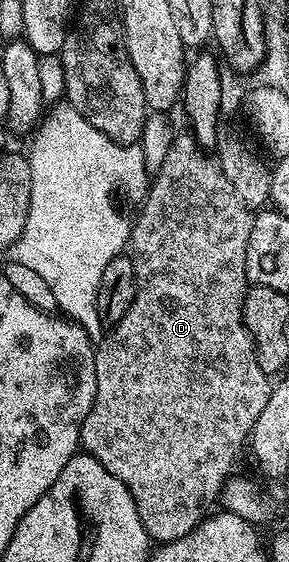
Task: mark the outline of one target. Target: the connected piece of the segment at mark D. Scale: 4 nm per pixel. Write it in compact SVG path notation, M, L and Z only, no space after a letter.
M175 132L172 147L168 147L168 155L164 158L164 163L160 163L158 172L153 174L144 196L146 202L143 203L138 218L133 218L128 242L128 256L134 261L136 295L132 307L124 311L124 319L120 319L120 323L113 325L102 340L97 342L94 351L96 399L82 424L80 445L101 465L108 467L108 471L112 471L112 475L116 475L116 479L120 479L124 487L128 487L128 491L134 496L136 511L144 523L147 535L155 542L165 543L190 533L202 522L204 511L211 508L209 505L219 500L222 485L227 477L235 472L234 464L237 463L242 449L244 453L244 446L254 429L256 419L260 419L260 411L264 411L264 403L268 403L272 381L266 370L262 368L262 362L258 359L258 348L254 346L254 341L250 338L242 318L242 304L248 288L246 252L248 235L252 235L254 213L242 202L240 195L236 193L236 187L226 178L217 156L203 149L193 133Z

